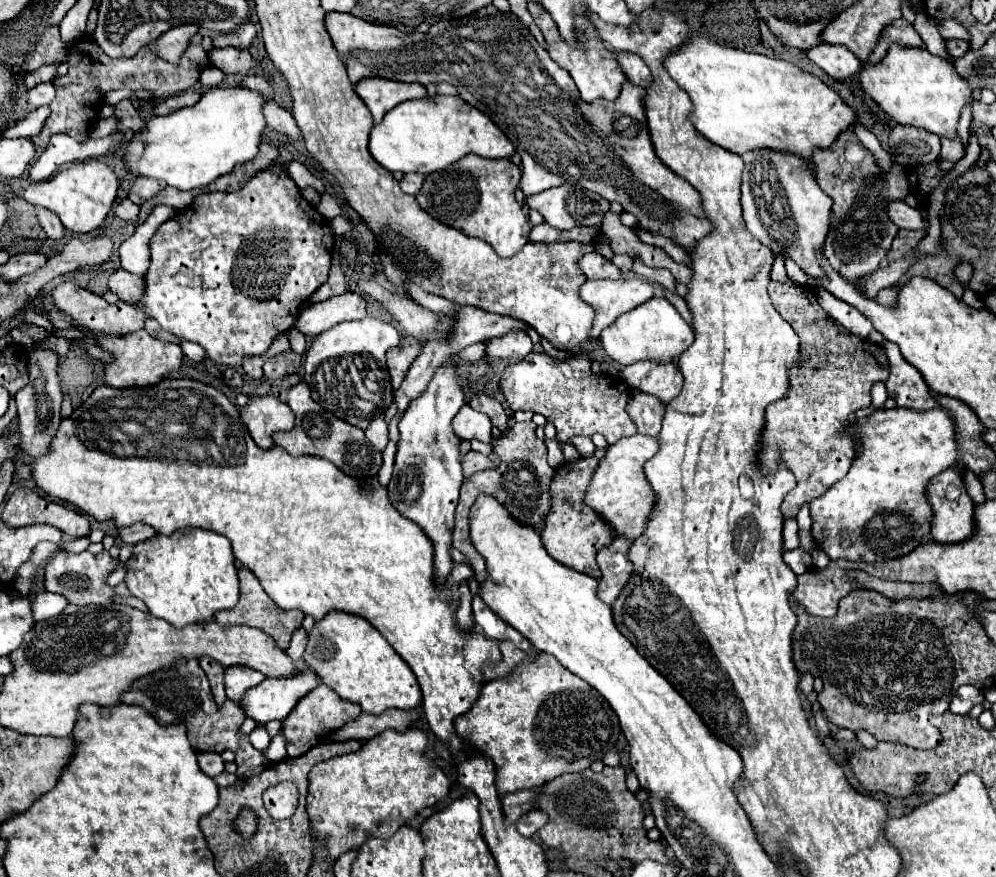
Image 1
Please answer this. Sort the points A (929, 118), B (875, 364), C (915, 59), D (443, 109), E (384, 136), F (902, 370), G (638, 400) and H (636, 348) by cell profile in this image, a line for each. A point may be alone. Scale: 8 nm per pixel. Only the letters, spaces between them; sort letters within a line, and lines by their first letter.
A C
B
D E
F
G
H

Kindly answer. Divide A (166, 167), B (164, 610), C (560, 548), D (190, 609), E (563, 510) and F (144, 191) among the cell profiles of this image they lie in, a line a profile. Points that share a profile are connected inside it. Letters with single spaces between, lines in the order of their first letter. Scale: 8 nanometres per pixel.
A
B D
C E
F

